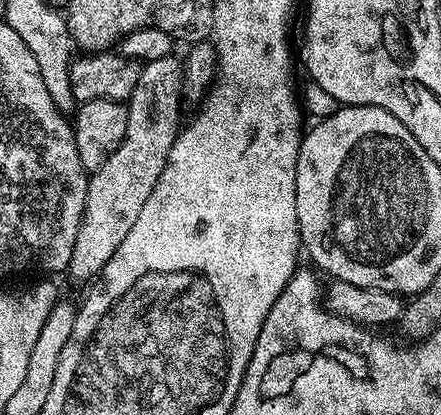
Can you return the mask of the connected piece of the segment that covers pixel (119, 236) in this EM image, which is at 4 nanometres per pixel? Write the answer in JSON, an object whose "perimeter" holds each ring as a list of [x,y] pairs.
{"perimeter":[[[174,55],[146,61],[139,69],[137,86],[125,102],[127,121],[121,146],[109,154],[109,162],[90,173],[85,194],[85,210],[77,238],[73,242],[73,258],[67,272],[75,280],[98,277],[103,267],[113,258],[113,250],[125,242],[125,234],[133,230],[133,222],[141,215],[145,198],[157,186],[161,170],[169,158],[169,150],[179,134],[179,108],[181,109],[181,81],[183,70]]]}

